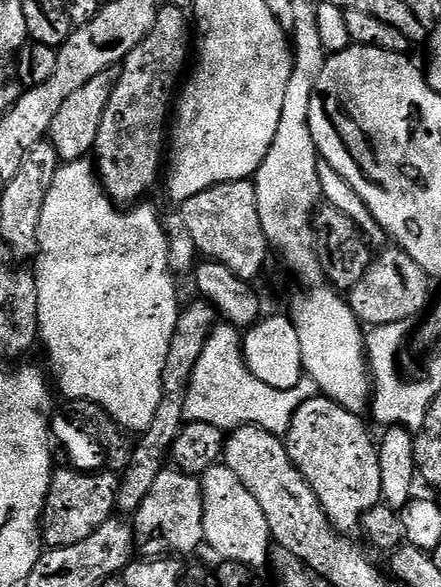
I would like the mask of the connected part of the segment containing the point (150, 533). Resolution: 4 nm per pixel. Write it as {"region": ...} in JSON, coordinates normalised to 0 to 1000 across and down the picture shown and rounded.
{"region":[[[376,796],[349,816],[322,864],[297,889],[304,935],[327,952],[390,952],[399,942],[435,942],[465,927],[460,908],[460,830],[454,813],[435,813],[397,796]]]}

